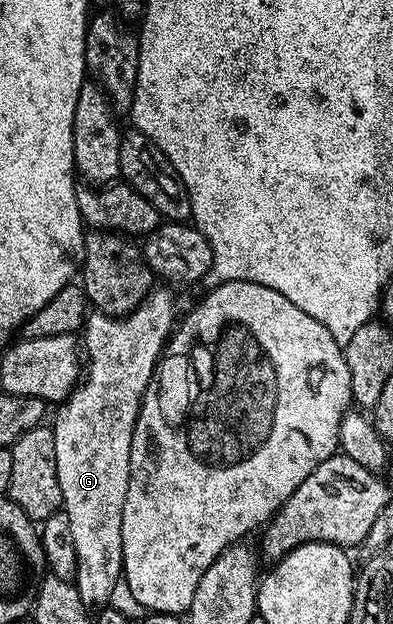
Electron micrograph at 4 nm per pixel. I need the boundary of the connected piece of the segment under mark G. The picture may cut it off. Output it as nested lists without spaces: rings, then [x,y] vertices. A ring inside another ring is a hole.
[[[152,345],[152,349],[112,349],[112,357],[104,357],[104,349],[100,349],[100,357],[90,359],[88,385],[81,384],[68,397],[72,405],[64,401],[59,406],[56,425],[51,426],[62,512],[70,523],[72,542],[80,545],[75,577],[100,577],[100,581],[108,581],[108,577],[116,579],[121,576],[122,571],[116,568],[116,561],[124,564],[122,507],[128,490],[132,433],[136,429],[136,417],[142,411],[142,402],[146,397],[144,392],[150,389],[148,376],[151,373],[153,376],[157,370],[161,355],[162,349],[156,345]]]

